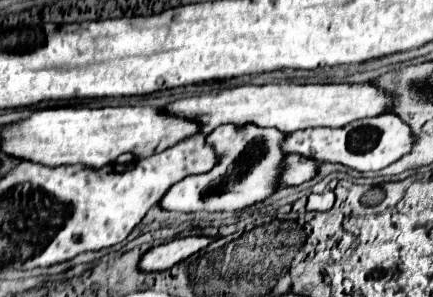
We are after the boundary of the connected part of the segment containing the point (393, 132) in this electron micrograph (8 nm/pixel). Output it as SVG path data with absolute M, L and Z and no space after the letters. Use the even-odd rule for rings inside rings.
M380 114L374 118L362 118L358 122L350 122L342 128L306 128L298 130L284 138L280 144L282 152L288 154L300 154L316 162L334 162L344 164L348 168L354 168L358 172L378 172L398 158L402 158L406 152L410 152L414 144L412 130L394 114Z

